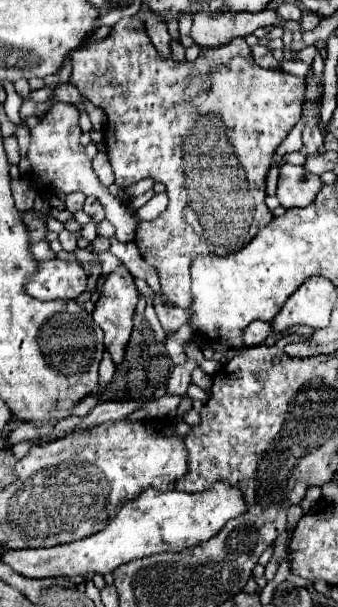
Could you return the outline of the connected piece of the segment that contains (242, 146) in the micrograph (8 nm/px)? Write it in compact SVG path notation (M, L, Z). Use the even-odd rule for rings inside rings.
M119 22L113 26L111 34L101 42L91 42L85 48L79 48L71 54L73 74L69 84L73 84L83 98L103 108L107 114L105 142L107 156L115 174L115 184L125 188L144 178L153 178L167 186L169 206L167 210L151 222L141 222L137 228L135 244L141 250L141 256L151 264L161 280L161 292L179 308L189 308L191 298L191 276L189 266L193 258L201 254L225 256L241 250L249 244L255 234L273 220L273 212L265 204L265 176L277 146L285 140L291 128L301 120L301 106L305 94L303 78L297 78L283 70L263 70L251 58L251 50L245 40L235 38L219 50L229 54L227 62L217 68L207 66L201 58L197 62L175 62L163 60L145 30L139 28L139 22ZM189 98L179 110L175 108L177 100ZM191 118L191 124L185 120Z

